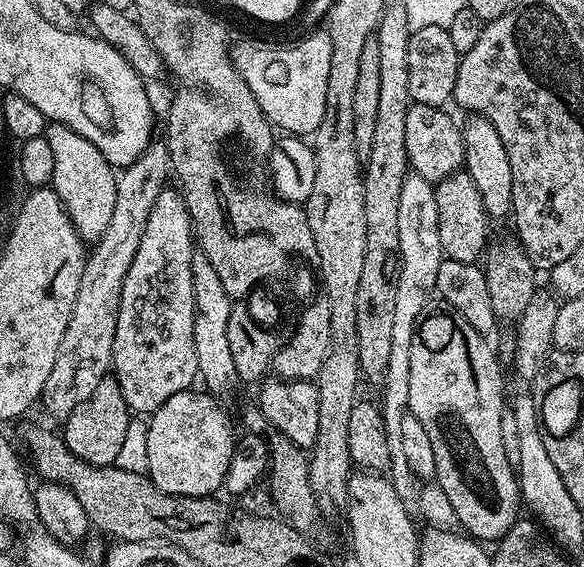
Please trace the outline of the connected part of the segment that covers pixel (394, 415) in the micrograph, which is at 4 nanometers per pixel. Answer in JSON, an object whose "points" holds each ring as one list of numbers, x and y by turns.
{"points":[[410,171,403,179,403,191,399,191,399,255,401,266,399,267,399,291,395,294,395,320,393,334,391,335,391,359,387,359,387,375,383,392,385,395,379,399,381,414,385,420,387,431,387,445,391,447,391,463,387,470,387,476,393,482,399,499,406,507,412,506,419,497,419,478,407,467,407,458,403,451,401,441,401,424,409,413,409,392,411,391,411,339,415,335,415,327,423,307,429,304,437,288,437,276,439,275,439,263,443,259,441,244,439,243,439,207,435,204,434,182,423,179,423,175]]}

